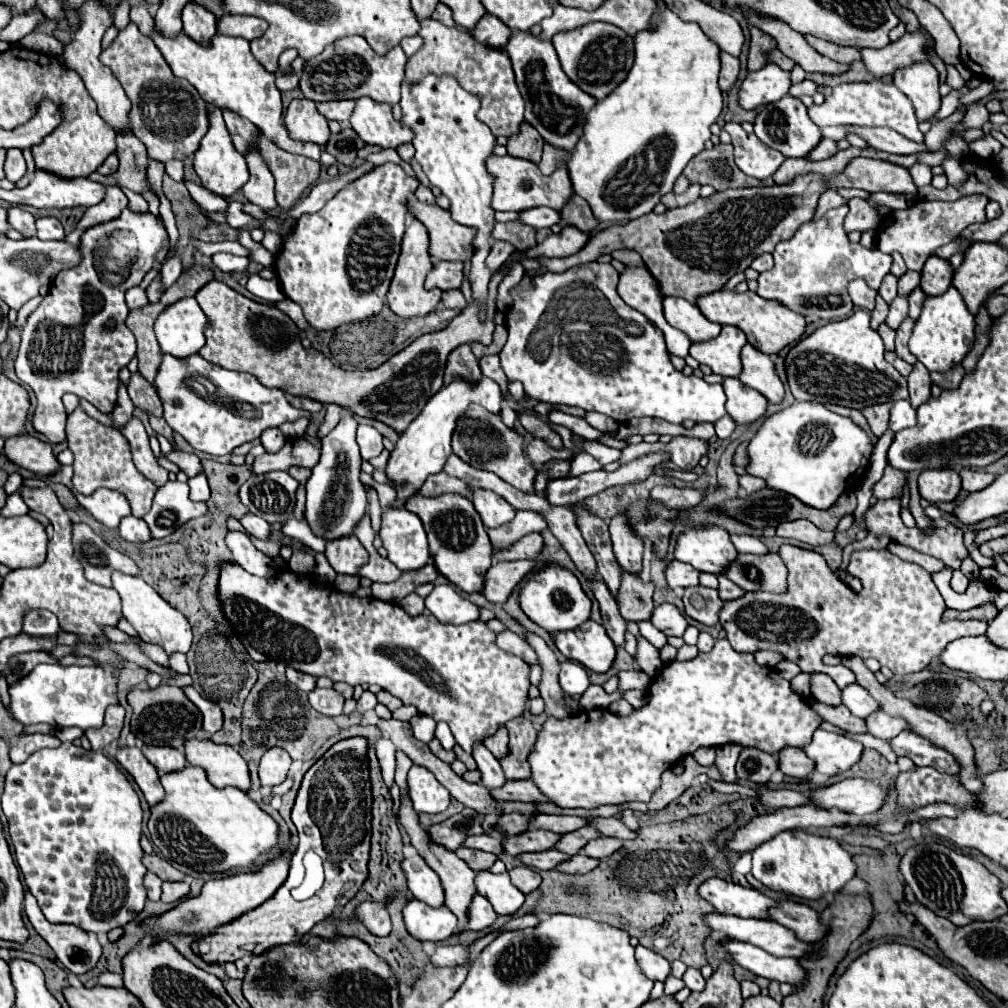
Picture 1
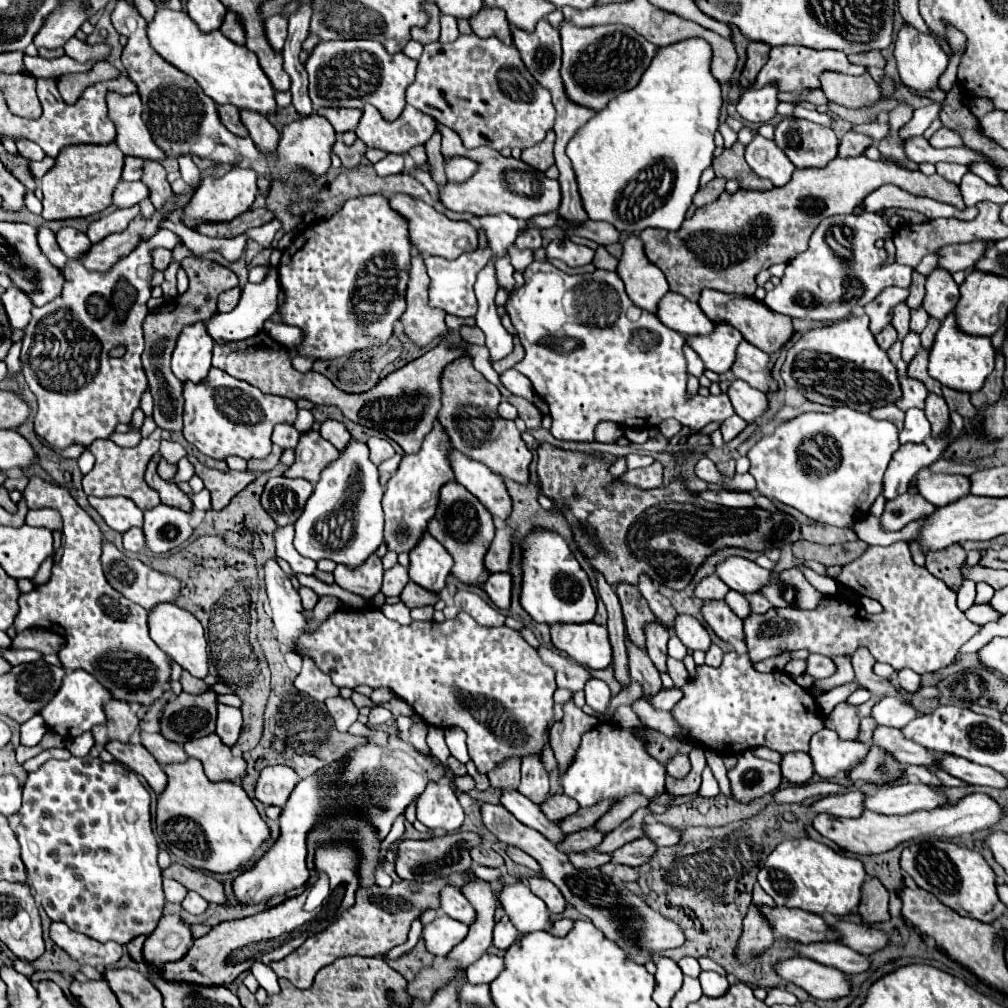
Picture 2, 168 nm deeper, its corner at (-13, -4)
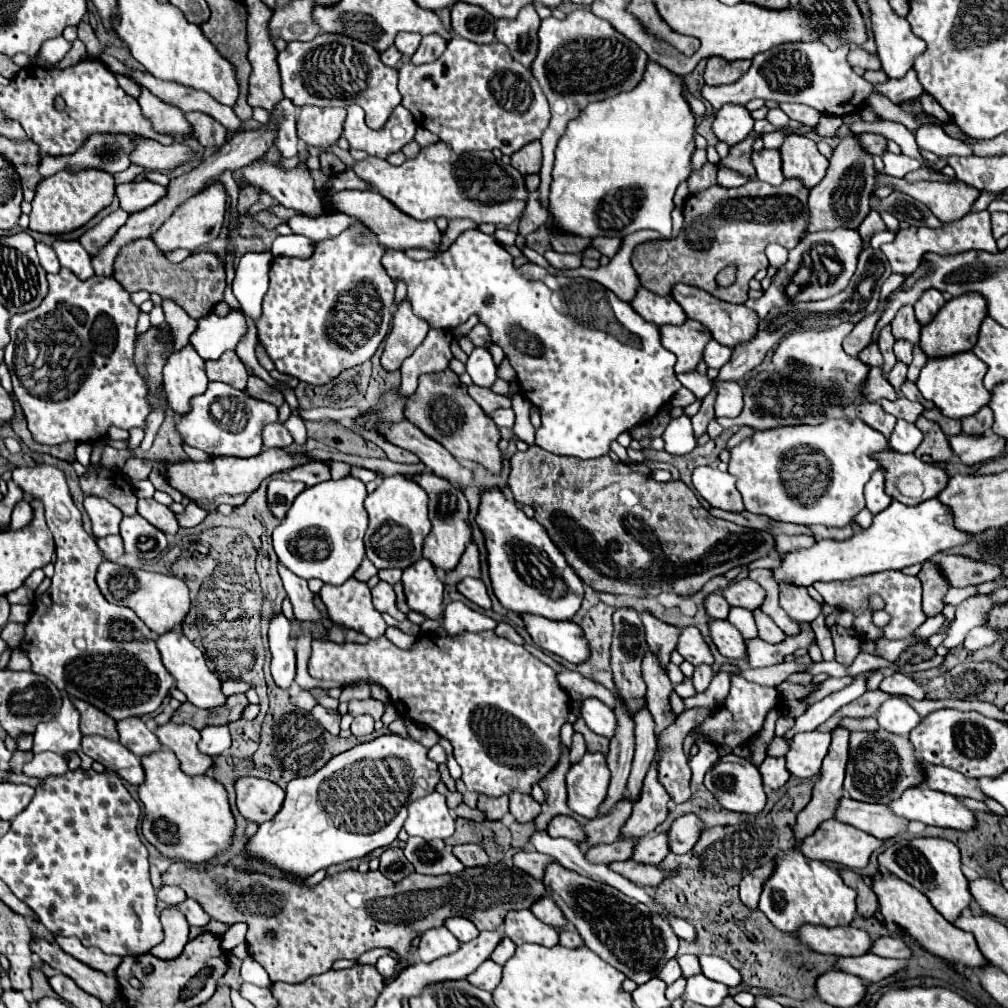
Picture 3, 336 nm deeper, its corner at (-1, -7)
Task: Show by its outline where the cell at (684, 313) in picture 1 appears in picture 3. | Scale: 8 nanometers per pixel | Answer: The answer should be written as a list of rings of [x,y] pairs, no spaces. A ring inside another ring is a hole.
[[[641,287],[631,301],[631,307],[649,323],[655,323],[657,327],[663,325],[683,325],[687,321],[685,311],[673,297],[659,297]]]

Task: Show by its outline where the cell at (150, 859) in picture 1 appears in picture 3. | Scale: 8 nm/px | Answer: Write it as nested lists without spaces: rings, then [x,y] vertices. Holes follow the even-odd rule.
[[[173,863],[163,873],[165,885],[179,885],[187,897],[195,899],[207,915],[223,923],[247,923],[247,945],[249,955],[265,967],[271,981],[287,981],[287,983],[301,983],[313,975],[325,973],[337,959],[359,959],[365,951],[377,947],[389,947],[399,953],[398,964],[393,979],[403,971],[403,967],[411,965],[409,943],[415,935],[425,933],[431,927],[443,925],[443,919],[451,915],[463,915],[471,919],[479,931],[495,931],[503,923],[503,915],[509,909],[529,909],[535,899],[545,895],[545,887],[541,881],[531,879],[527,873],[519,871],[515,865],[495,863],[487,867],[465,869],[459,875],[421,875],[413,873],[411,877],[393,883],[385,879],[379,871],[359,873],[359,871],[343,871],[333,877],[325,877],[319,885],[307,889],[301,879],[287,879],[287,877],[269,877],[265,873],[249,873],[243,869],[233,867],[207,867],[207,869],[193,869],[185,863]]]

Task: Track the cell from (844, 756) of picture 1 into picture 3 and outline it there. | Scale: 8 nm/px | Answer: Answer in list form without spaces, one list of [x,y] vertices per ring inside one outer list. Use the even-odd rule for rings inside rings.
[[[797,733],[787,751],[787,769],[799,779],[811,779],[819,773],[821,761],[825,759],[831,743],[831,733]]]

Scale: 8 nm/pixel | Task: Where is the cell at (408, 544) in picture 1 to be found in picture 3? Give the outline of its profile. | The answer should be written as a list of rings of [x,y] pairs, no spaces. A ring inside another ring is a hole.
[[[419,559],[403,571],[401,579],[407,595],[407,605],[413,611],[423,613],[429,619],[441,619],[443,583],[435,575],[435,567],[429,559]]]

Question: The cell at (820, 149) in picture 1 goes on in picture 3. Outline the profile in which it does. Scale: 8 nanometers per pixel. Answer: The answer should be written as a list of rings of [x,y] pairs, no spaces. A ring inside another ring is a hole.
[[[861,133],[861,135],[853,135],[861,149],[871,153],[871,155],[883,155],[887,151],[887,139],[883,135],[875,135],[875,133]]]

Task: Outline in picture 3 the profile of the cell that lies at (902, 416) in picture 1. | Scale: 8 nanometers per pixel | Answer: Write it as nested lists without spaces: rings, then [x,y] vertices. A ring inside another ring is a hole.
[[[899,419],[889,437],[889,443],[891,443],[891,449],[897,453],[913,453],[919,447],[921,439],[923,435],[913,423],[905,423],[903,419]]]

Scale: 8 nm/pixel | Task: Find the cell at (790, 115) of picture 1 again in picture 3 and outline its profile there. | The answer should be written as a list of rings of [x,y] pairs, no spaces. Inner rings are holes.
[[[797,133],[785,135],[779,153],[783,161],[783,175],[801,179],[805,187],[815,187],[829,165],[827,157],[819,153],[815,141]]]

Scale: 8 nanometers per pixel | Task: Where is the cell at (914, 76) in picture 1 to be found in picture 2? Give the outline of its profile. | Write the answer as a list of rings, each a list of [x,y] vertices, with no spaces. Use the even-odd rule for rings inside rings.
[[[907,22],[897,32],[893,54],[901,82],[921,92],[937,88],[937,80],[949,62],[947,52],[933,36],[919,32]]]

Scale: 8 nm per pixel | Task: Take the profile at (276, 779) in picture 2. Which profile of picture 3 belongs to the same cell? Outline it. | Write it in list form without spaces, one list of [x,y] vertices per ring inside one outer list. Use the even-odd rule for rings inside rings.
[[[241,777],[235,783],[237,791],[237,809],[247,821],[265,823],[275,815],[285,799],[285,791],[267,779]]]

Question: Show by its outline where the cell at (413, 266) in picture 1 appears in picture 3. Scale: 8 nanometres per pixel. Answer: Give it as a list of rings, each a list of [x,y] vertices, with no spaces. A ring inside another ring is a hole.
[[[409,299],[401,301],[393,315],[391,333],[385,339],[381,365],[387,371],[399,369],[403,359],[407,359],[417,349],[417,345],[421,345],[427,331],[429,331],[429,323],[413,315]]]

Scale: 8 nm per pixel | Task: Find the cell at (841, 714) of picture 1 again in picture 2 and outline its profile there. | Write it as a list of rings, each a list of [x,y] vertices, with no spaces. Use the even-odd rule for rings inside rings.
[[[879,726],[873,734],[873,742],[887,750],[893,758],[897,758],[901,764],[917,764],[925,766],[929,770],[937,770],[937,756],[935,752],[927,752],[927,748],[915,744],[913,740],[907,740],[901,730]]]

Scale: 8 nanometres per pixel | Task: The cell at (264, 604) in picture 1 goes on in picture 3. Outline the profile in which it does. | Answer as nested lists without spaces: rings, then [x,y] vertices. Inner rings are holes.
[[[463,631],[463,633],[457,633],[457,635],[425,633],[425,635],[419,635],[409,649],[399,649],[385,635],[381,635],[377,639],[371,639],[365,645],[361,645],[361,643],[333,643],[329,639],[315,639],[313,641],[313,655],[309,659],[309,675],[315,677],[315,679],[319,679],[319,681],[335,681],[335,683],[359,683],[359,681],[363,681],[363,683],[377,683],[377,685],[385,687],[387,693],[389,693],[389,697],[391,697],[393,707],[399,711],[401,717],[411,719],[411,721],[421,723],[421,725],[427,725],[427,727],[435,729],[441,737],[447,737],[451,741],[455,759],[457,759],[457,763],[463,769],[463,777],[461,779],[467,785],[467,789],[471,789],[471,791],[485,793],[489,797],[499,797],[499,795],[509,793],[509,791],[529,793],[531,791],[531,785],[533,783],[539,783],[539,779],[543,775],[547,775],[547,771],[551,771],[551,767],[555,767],[555,763],[559,761],[559,743],[561,743],[559,729],[567,721],[567,713],[569,713],[567,693],[559,687],[559,683],[555,679],[555,671],[549,665],[545,665],[543,661],[535,659],[521,645],[515,645],[509,639],[497,637],[495,631],[481,631],[481,633]]]

